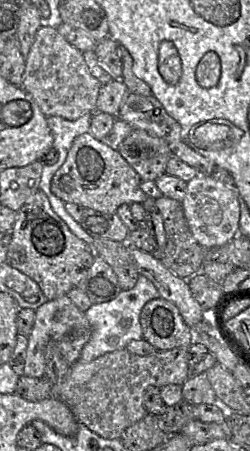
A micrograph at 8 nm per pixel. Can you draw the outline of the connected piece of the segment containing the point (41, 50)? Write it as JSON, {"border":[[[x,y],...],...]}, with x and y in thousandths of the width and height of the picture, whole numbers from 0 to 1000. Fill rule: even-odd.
{"border":[[[168,55],[100,135],[88,195],[120,208],[184,259],[304,266],[344,251],[388,251],[384,226],[408,186],[360,160],[332,115],[288,102],[224,58]]]}

